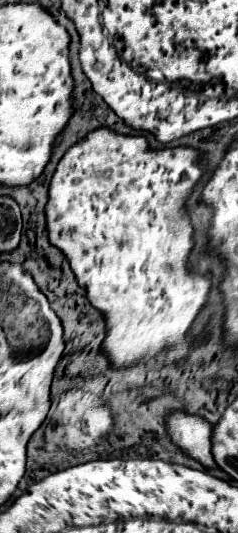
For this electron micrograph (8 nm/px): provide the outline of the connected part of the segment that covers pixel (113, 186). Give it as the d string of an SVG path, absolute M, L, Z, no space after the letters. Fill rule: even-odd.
M97 129L89 133L85 141L69 147L55 169L45 209L49 239L65 251L93 307L105 313L107 337L103 341L103 353L117 367L129 365L135 359L151 359L161 349L167 349L167 363L181 361L191 353L193 343L185 339L185 333L212 290L209 277L187 273L193 229L183 219L181 207L199 177L201 169L193 149L177 147L149 151L145 137L117 135L109 129Z

